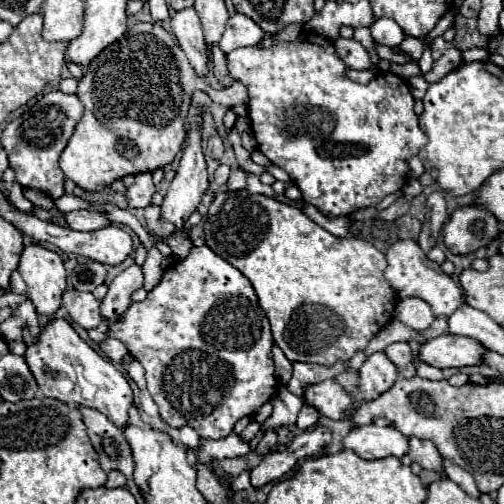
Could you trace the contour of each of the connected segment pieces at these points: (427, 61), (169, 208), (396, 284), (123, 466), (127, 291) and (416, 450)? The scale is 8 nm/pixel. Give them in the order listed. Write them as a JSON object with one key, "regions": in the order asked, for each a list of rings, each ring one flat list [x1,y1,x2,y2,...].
{"regions":[[[423,36,421,40,425,42,425,48,423,48,423,56,421,56,421,60,419,60,417,64,419,64,419,70,421,70,421,74,427,74,427,72,431,70,431,64,433,64,433,58,431,58,431,50,429,50,431,42,429,42,429,38,427,38,427,36]],[[201,112,195,116,195,126,187,132,187,144,183,150,183,158,179,160,179,166,175,170,175,178,169,184,169,190,163,198,161,204,161,218,173,222,177,228,183,228,183,222,197,210,197,206,201,204,201,198,209,186,207,182,207,164,205,164,205,156,203,156,203,146,201,146]],[[397,240,393,242,387,252,387,270,385,270,385,278,389,282,389,286,393,288,393,292,397,294,397,298,421,298,425,300,433,314,437,318,449,318,453,314,453,310,457,310,463,304,463,292,461,288,455,284,455,280,451,276,447,276,441,266,433,260,429,260,425,256,425,252,421,250,419,244,415,240]],[[77,406,77,410,83,416,83,422,87,426,87,434,91,438,91,444,99,456,99,464,105,472,109,470,119,470,127,478,133,474,133,458,129,444,123,436,123,430,115,426,113,422,107,420,101,412,93,408,83,408]],[[133,264,123,270,111,284,109,292,101,302,101,314,105,320,117,320,131,304,131,294,143,286,143,270]],[[409,438,409,456,413,462,417,462,425,470,433,470,445,476,443,468,443,458,439,450,435,448,433,442,429,440,419,440,419,438]]]}

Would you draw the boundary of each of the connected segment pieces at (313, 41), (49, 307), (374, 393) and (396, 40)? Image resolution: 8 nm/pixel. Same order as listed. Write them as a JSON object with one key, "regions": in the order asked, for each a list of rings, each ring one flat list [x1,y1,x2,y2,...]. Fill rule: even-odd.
{"regions":[[[303,32,295,42,277,42,271,48,257,48,257,46,237,48,237,50,225,54,225,60,227,60,227,74,233,80,239,80,247,86,249,120,251,120,253,134,257,138,257,148,273,164,281,166,291,176,293,184,297,184,301,188,305,202,313,202,313,206,317,206,319,210,325,210,325,214,351,214,357,208,377,206,381,202,381,198,403,188,403,184,407,182,407,172,409,172,407,162,411,156,419,154,419,150,427,144,427,136,419,128,419,116,413,112,413,96,409,92,407,82,401,76,397,76,393,72,379,72,369,84,357,84,345,76,345,64,341,62,341,58,337,58,333,42,327,38,321,38,319,34,313,34,313,32]],[[35,244,25,246,17,270,27,284,27,296,37,314,51,318,61,306,61,294,67,288,61,256]],[[383,352,371,354,359,370,359,388,357,388,357,402,371,402,387,392,397,380,397,368]],[[377,18,371,26,371,34,373,34,373,40,377,44,383,44,383,46,389,46,389,48,399,48,399,44,405,40,405,32,401,30,401,26,391,20,391,18]]]}

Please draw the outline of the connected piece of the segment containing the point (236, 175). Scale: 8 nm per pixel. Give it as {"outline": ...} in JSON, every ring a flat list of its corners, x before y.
{"outline":[[241,168,231,170,229,180,227,180,227,188,229,188,229,190,243,190,245,184,247,184,245,178,247,178,247,172,245,172,245,170,241,170]]}

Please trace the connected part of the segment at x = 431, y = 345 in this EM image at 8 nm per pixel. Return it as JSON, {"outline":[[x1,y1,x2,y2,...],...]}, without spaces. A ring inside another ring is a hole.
{"outline":[[441,334,421,344,417,350,417,360,435,368,463,368,481,364,481,350,485,350,473,338]]}

